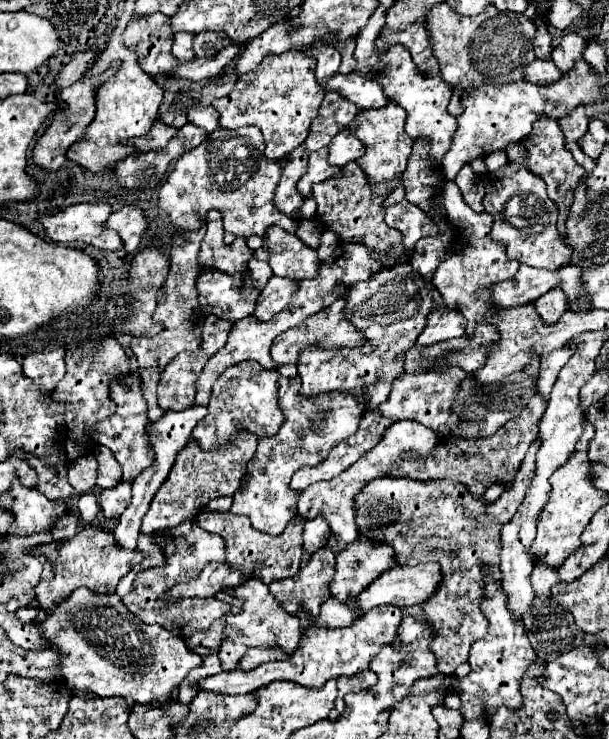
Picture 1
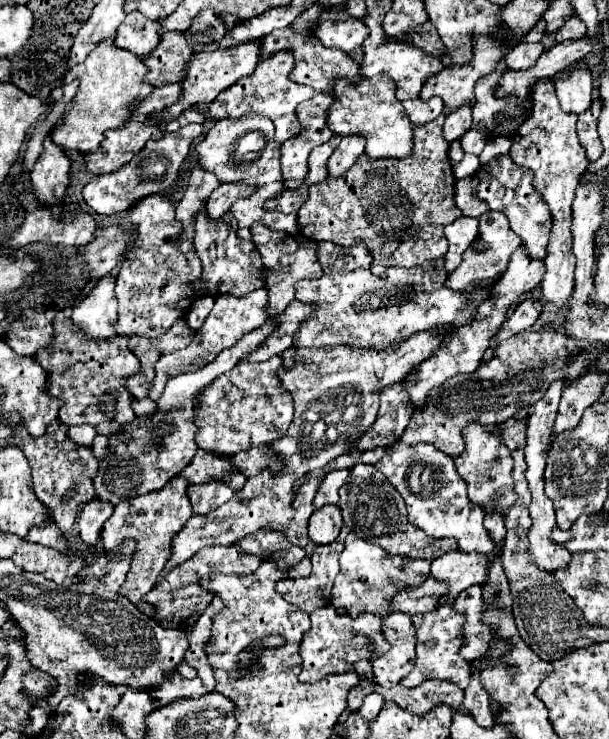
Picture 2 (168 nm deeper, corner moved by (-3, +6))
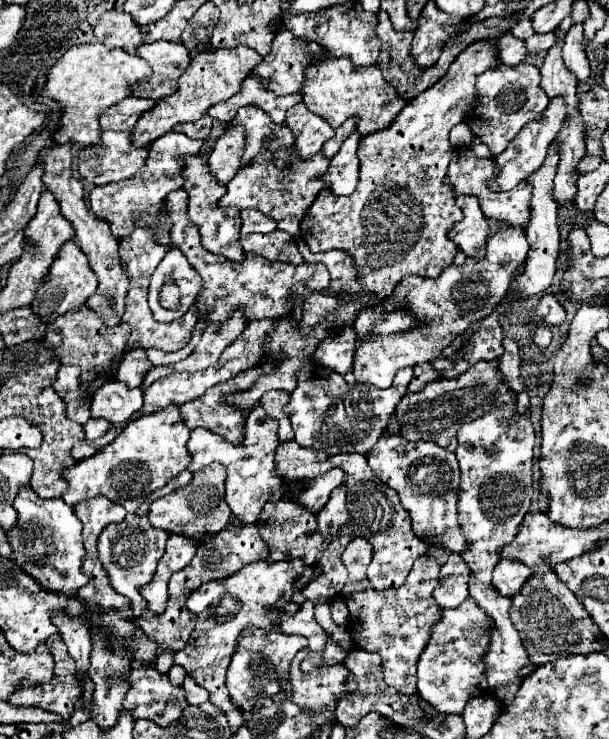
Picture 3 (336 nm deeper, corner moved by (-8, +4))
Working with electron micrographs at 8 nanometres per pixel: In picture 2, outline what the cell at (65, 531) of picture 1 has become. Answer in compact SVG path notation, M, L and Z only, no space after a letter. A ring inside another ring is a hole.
M55 421L55 425L51 425L47 429L47 437L43 437L43 439L31 437L25 431L25 427L19 425L19 431L15 431L15 435L11 435L7 439L7 443L13 443L13 445L17 445L17 447L23 449L23 453L29 459L29 465L31 465L33 489L35 489L37 497L51 509L53 521L59 527L59 531L65 533L65 535L69 535L75 529L79 507L83 503L89 503L91 499L95 499L93 477L97 475L99 461L93 457L91 449L79 447L71 439L67 439L67 425L63 425L61 421ZM71 487L77 489L77 495L69 503L61 503L63 493L67 489L71 489Z

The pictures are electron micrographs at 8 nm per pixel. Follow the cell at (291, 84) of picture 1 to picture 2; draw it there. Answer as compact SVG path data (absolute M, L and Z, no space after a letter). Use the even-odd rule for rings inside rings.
M289 51L273 53L273 57L263 59L257 65L255 73L251 73L249 77L243 77L241 81L237 81L237 85L231 85L229 89L221 91L217 95L217 99L209 105L209 115L213 119L239 119L239 117L249 117L249 113L265 115L275 125L275 131L277 131L275 141L285 143L289 137L295 137L301 131L301 123L297 121L295 107L301 101L307 101L309 97L315 95L315 91L311 87L297 85L289 79L289 75L293 71L293 65L295 65L295 59Z

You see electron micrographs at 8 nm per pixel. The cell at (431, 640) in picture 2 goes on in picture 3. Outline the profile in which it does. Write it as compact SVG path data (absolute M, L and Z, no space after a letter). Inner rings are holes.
M470 597L454 609L444 609L442 621L432 627L432 639L418 663L418 693L438 713L462 715L468 699L490 693L484 665L490 645L490 627L494 627L494 623L486 619L486 613Z

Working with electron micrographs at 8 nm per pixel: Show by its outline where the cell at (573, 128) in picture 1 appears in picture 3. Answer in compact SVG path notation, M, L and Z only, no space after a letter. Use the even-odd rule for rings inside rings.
M576 23L570 27L566 39L564 39L564 61L570 67L572 73L576 73L578 81L586 81L590 75L590 65L582 47L582 25Z

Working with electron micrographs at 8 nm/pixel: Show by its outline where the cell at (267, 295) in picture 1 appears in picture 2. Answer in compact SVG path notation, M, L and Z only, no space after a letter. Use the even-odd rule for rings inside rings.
M265 287L249 293L247 297L229 297L229 295L217 297L215 307L211 309L209 317L205 319L201 329L195 333L195 339L191 341L191 345L177 351L177 353L169 353L169 355L165 355L165 357L161 357L157 361L157 375L153 379L153 387L149 391L149 397L153 401L157 401L157 397L163 393L165 383L169 381L169 377L175 377L179 373L187 373L187 371L195 371L199 367L205 367L209 361L213 361L213 357L217 357L217 353L221 349L227 349L233 343L237 343L243 337L243 333L261 327L269 319L269 315L265 313L267 303L269 303L269 293L265 293Z

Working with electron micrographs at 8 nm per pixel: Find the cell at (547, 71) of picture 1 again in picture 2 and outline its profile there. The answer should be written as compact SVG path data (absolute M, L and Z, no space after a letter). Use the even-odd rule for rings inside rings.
M523 41L505 57L505 63L509 65L509 69L529 69L537 63L541 53L545 53L545 47L541 43L531 45Z

